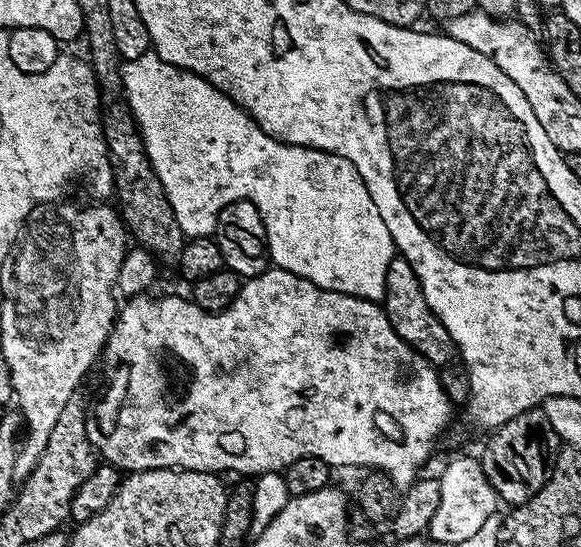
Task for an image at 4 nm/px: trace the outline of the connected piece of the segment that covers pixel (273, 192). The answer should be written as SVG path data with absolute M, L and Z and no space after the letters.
M154 51L147 52L136 60L126 61L122 65L121 75L123 77L122 99L131 111L131 119L135 121L135 126L139 130L139 136L143 140L147 157L151 159L153 170L157 170L157 178L161 178L161 186L177 214L177 222L181 226L184 237L211 236L217 226L219 212L225 210L225 206L229 206L238 200L251 200L259 208L261 218L267 223L267 246L274 267L289 270L293 274L313 282L319 288L324 288L330 292L349 294L362 300L382 301L385 294L385 278L389 270L389 262L397 255L397 249L389 234L389 226L385 226L381 214L377 211L377 206L373 206L373 198L369 198L369 190L365 190L365 182L359 171L353 166L353 162L349 162L332 152L306 148L296 144L286 144L269 134L265 134L265 130L261 130L261 126L257 126L254 118L248 116L244 108L234 104L224 92L217 90L205 78L165 62L160 56L155 55Z

